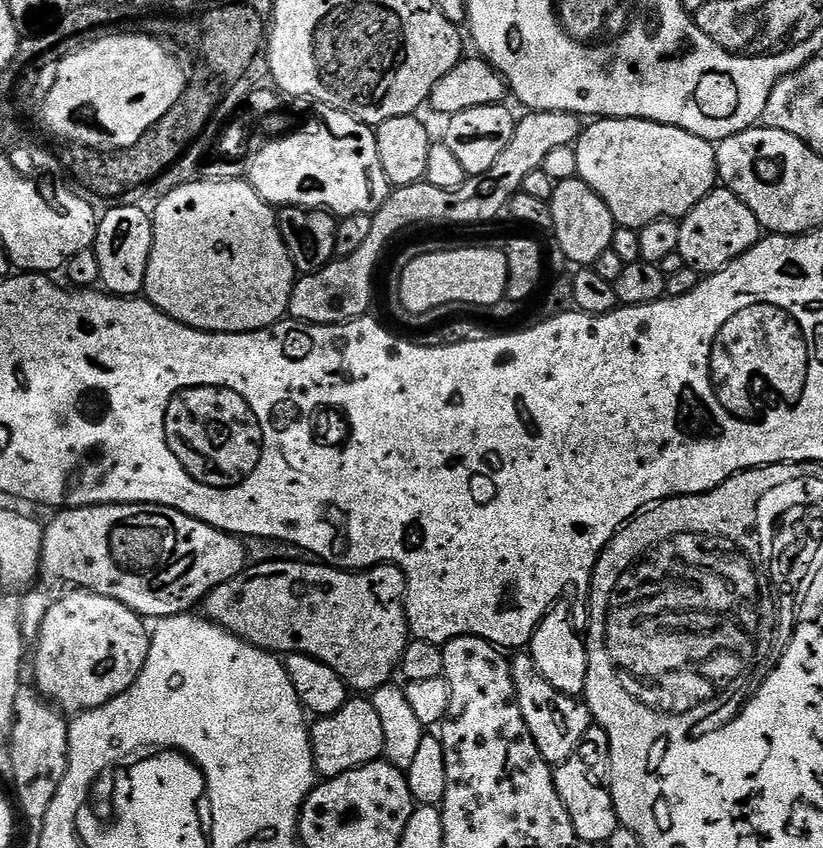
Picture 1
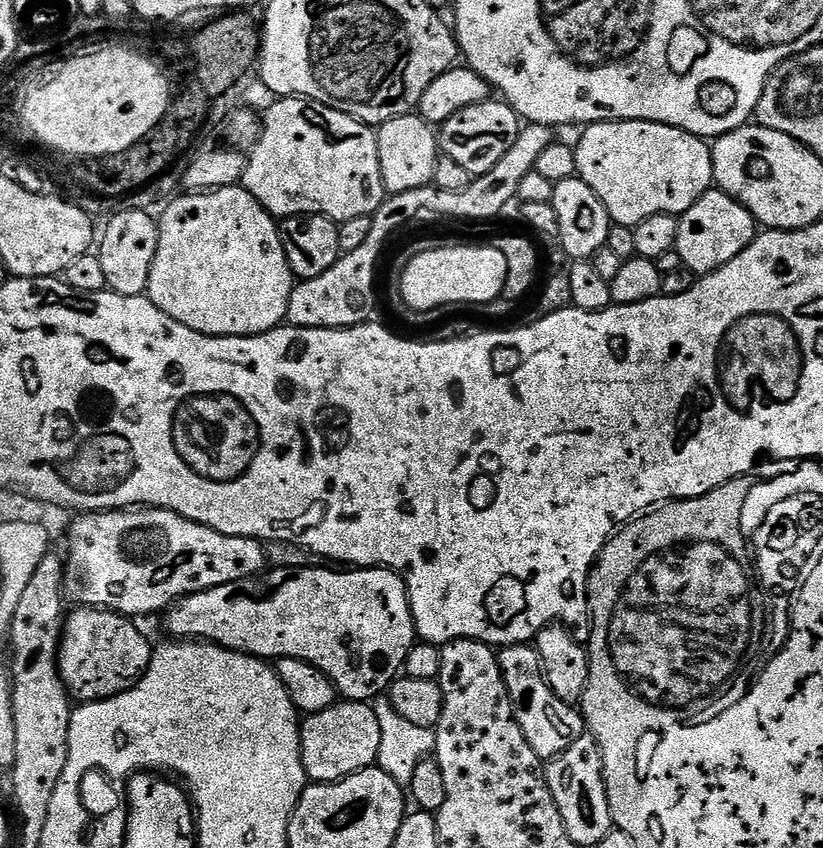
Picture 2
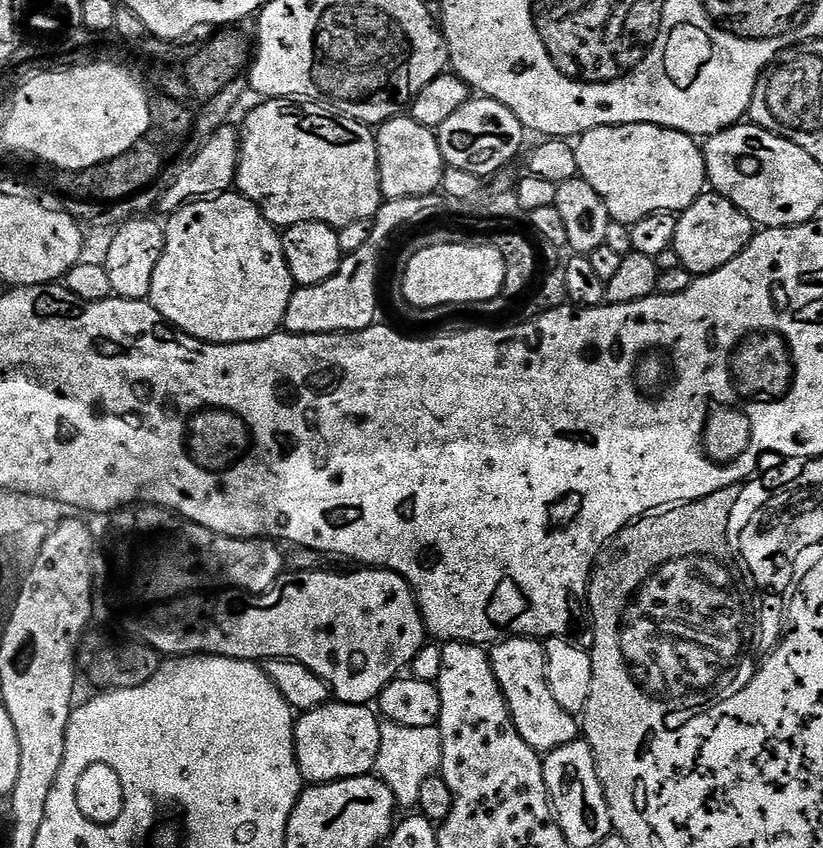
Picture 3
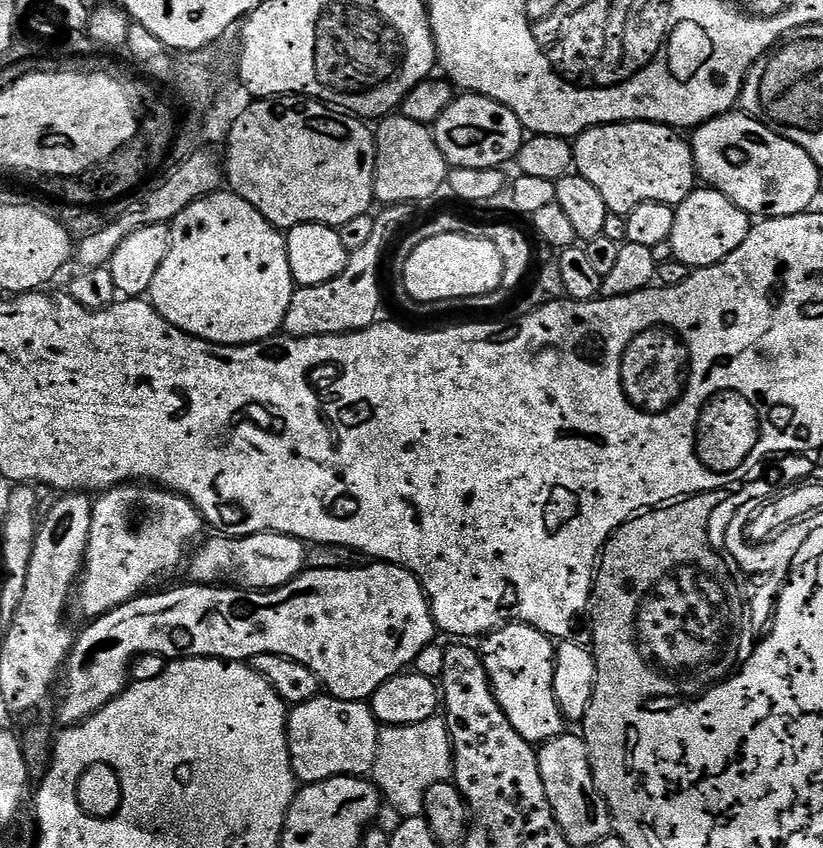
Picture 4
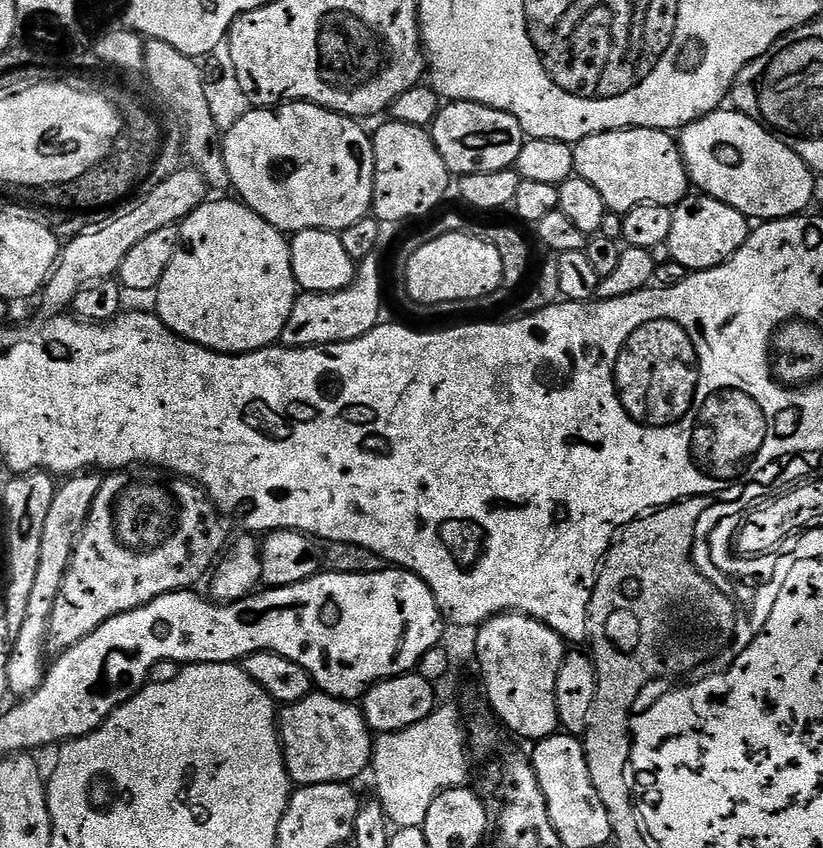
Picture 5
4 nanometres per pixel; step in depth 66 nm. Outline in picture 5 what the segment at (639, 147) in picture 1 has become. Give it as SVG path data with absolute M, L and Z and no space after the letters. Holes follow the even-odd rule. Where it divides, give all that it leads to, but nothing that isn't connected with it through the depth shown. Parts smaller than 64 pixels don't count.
M631 127L595 132L576 141L572 153L575 175L590 182L590 186L602 194L602 202L610 212L623 214L639 204L675 206L689 195L688 168L677 137L671 131Z

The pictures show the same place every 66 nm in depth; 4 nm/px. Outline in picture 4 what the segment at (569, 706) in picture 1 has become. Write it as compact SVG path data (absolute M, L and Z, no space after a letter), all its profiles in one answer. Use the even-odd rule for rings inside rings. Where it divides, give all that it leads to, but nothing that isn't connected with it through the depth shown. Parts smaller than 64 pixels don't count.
M509 622L483 637L478 651L492 683L498 706L510 718L510 726L533 746L543 746L555 736L565 735L566 721L554 694L556 644L551 636L534 630L529 624Z

